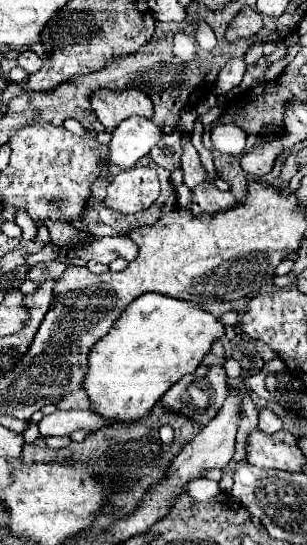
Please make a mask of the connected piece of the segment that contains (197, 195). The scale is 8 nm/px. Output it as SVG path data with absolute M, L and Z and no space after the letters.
M203 181L193 189L191 197L191 213L201 215L201 213L217 213L225 211L235 205L235 197L231 191L219 191L213 183Z

